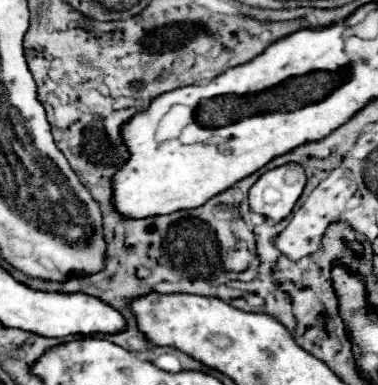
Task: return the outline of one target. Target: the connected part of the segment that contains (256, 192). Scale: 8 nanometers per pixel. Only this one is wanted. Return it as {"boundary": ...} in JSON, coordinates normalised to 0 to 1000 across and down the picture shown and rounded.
{"boundary":[[[759,423],[701,444],[659,491],[659,538],[722,574],[754,569],[807,486],[807,444],[791,423]]]}

